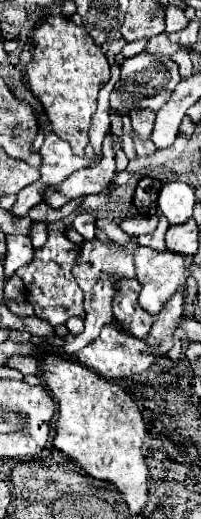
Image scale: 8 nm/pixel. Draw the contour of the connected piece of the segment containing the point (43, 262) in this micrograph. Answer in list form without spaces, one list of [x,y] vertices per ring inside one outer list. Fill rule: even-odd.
[[[51,222],[47,224],[47,244],[39,250],[35,250],[35,258],[21,266],[17,270],[17,276],[23,278],[25,288],[29,292],[29,300],[35,308],[35,316],[41,320],[47,320],[49,324],[57,326],[57,324],[65,324],[71,316],[85,316],[83,310],[83,294],[81,288],[77,286],[71,268],[75,262],[75,246],[71,240],[65,238],[63,234],[63,222]]]

